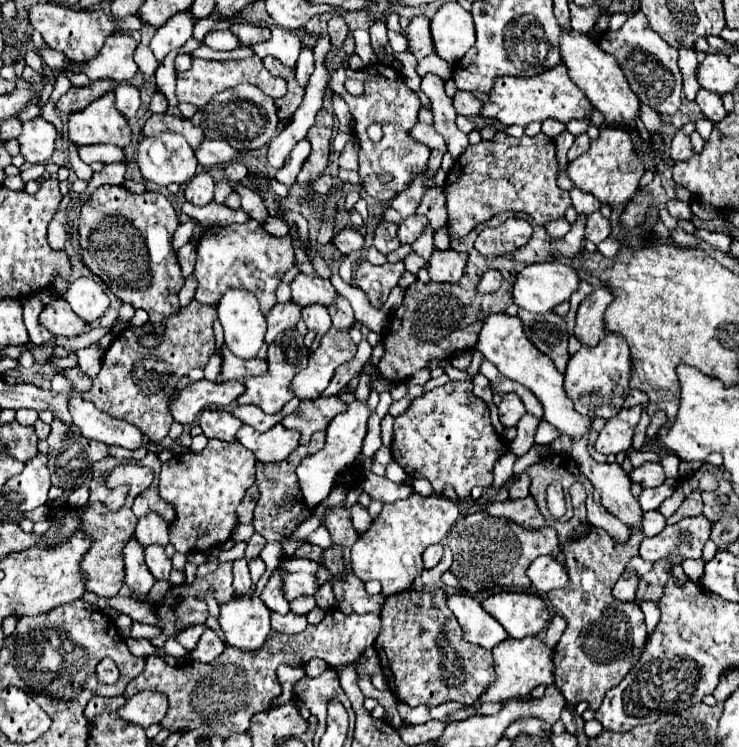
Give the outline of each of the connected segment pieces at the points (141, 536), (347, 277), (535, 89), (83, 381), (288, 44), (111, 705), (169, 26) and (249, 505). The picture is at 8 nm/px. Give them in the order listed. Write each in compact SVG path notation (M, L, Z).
M155 513L141 517L135 529L137 543L147 549L149 545L167 545L169 543L169 525Z
M362 249L359 251L351 252L349 255L341 261L341 267L339 267L339 275L341 275L341 279L345 281L345 283L353 283L353 264L360 259L362 255Z
M561 63L539 77L499 77L481 115L497 119L503 125L527 127L533 121L543 123L545 119L555 119L561 123L569 123L571 119L585 119L593 109L595 107L591 105L587 95L571 81L567 67Z
M80 367L67 368L64 369L64 371L64 375L67 375L67 377L73 381L75 389L79 389L79 391L87 391L87 389L91 389L91 379L81 371Z
M275 25L275 31L271 31L271 39L269 41L263 41L263 43L251 45L251 47L255 49L255 53L261 59L271 55L271 57L279 59L291 71L295 71L297 57L301 53L301 41L299 41L299 37L293 31L277 27L277 25Z
M123 695L119 697L93 697L85 709L85 719L89 725L93 725L95 717L101 715L103 711L111 711L111 713L117 713L117 709L125 703L127 699Z
M177 13L173 15L165 25L161 25L153 39L151 39L151 51L155 53L157 61L163 61L169 51L181 49L187 39L193 33L193 21L189 13Z
M251 485L243 497L243 501L239 503L239 509L237 509L237 515L239 515L239 523L251 523L253 521L253 509L257 505L257 499L259 499L259 491L257 491L257 485Z

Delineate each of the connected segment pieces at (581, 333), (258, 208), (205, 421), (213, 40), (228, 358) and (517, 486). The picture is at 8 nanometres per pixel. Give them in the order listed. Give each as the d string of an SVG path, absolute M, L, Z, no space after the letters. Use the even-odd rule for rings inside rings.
M599 287L579 305L575 335L583 345L597 345L597 341L605 337L605 309L613 299L615 297L607 287Z
M235 185L233 189L241 195L241 209L243 209L249 217L253 217L253 219L257 219L257 221L265 221L265 219L269 217L269 213L267 213L267 209L265 209L263 199L259 197L259 193L255 193L253 189L243 187L243 185Z
M205 409L199 421L203 433L211 439L223 439L223 441L235 441L237 431L241 429L241 421L237 417L233 417L229 411L221 411L221 409Z
M217 29L217 31L207 33L203 43L211 49L223 49L223 51L237 49L237 37L229 29Z
M223 349L223 367L221 367L221 377L217 381L231 381L231 379L243 381L245 375L247 375L245 361Z
M521 473L513 483L511 483L511 499L523 499L529 495L529 475Z

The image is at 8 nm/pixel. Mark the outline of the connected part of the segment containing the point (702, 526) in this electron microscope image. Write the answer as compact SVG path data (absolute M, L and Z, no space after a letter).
M705 515L681 519L675 525L667 525L659 535L645 537L639 555L645 561L659 561L665 557L685 557L701 559L703 545L711 537L711 523Z

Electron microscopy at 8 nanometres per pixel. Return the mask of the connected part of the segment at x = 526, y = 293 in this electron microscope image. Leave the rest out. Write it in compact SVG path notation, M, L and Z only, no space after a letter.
M559 261L533 263L525 267L513 287L515 303L533 313L545 313L569 301L579 289L579 273Z

